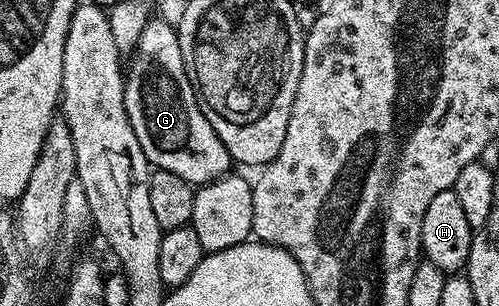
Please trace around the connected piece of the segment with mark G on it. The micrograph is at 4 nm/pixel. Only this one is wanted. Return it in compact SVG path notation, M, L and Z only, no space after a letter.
M156 16L142 28L138 44L126 62L124 103L130 128L134 128L142 152L155 169L174 172L174 176L182 176L182 180L191 182L196 188L229 173L232 157L202 112L184 67L173 23L163 22Z

